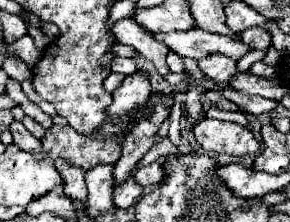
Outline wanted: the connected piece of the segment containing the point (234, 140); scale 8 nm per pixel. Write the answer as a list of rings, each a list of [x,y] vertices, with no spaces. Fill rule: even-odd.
[[[205,118],[193,126],[193,136],[197,144],[209,154],[257,154],[259,142],[247,126],[235,122],[221,122]]]

